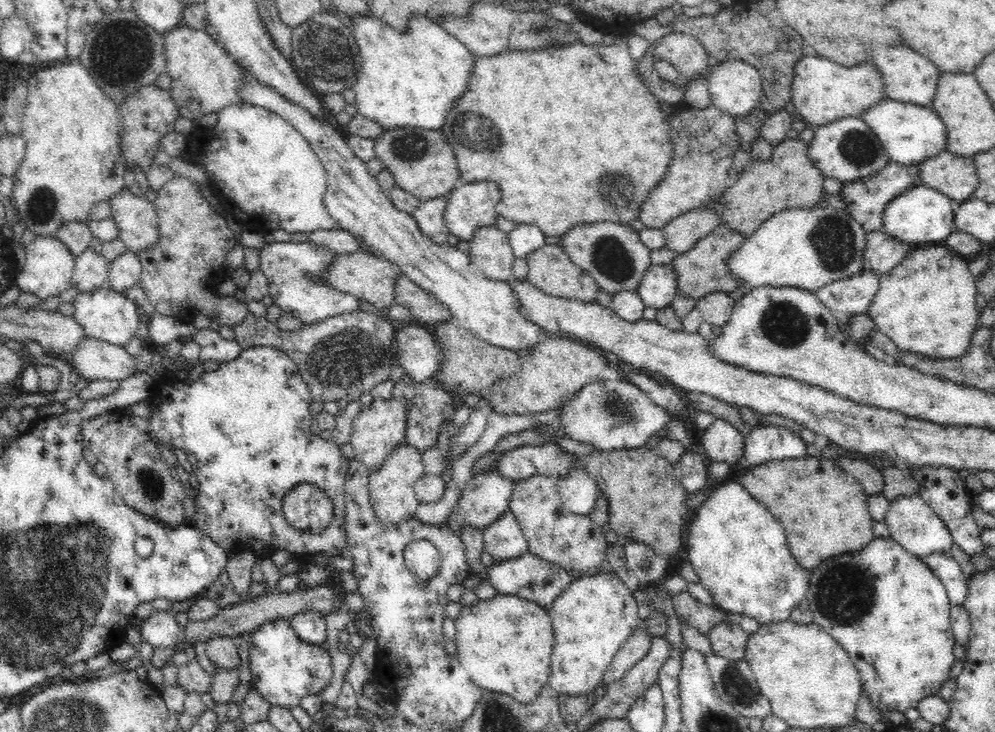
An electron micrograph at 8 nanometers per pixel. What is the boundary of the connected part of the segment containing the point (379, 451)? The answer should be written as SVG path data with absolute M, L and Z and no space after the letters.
M398 397L376 399L354 418L349 443L354 447L355 458L359 459L371 472L379 470L392 451L406 443L407 410L406 399Z

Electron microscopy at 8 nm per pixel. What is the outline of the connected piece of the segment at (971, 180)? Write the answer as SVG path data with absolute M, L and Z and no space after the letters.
M947 150L940 151L935 157L916 163L917 181L915 186L922 185L945 194L957 204L973 196L978 186L978 175L971 157L952 154Z

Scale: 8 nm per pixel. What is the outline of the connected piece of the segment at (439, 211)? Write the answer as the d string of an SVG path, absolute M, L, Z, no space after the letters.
M447 197L424 200L416 207L416 210L411 212L421 233L438 244L446 243L450 236L450 231L443 219L447 204Z

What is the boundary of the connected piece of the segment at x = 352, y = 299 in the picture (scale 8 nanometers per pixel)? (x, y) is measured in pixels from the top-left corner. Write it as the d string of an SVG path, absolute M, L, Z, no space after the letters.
M271 242L265 243L260 250L260 271L268 279L268 294L284 314L294 315L302 320L304 325L322 322L331 316L338 316L344 312L354 312L360 309L359 298L351 294L344 294L333 286L328 286L323 280L327 266L338 253L326 248L303 242Z

